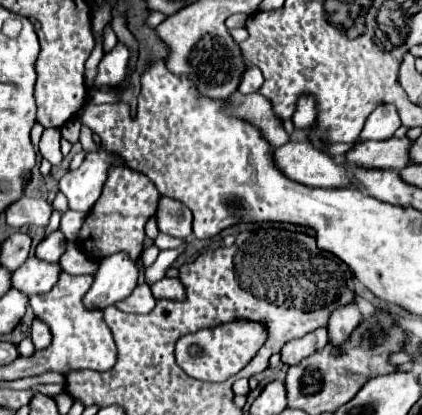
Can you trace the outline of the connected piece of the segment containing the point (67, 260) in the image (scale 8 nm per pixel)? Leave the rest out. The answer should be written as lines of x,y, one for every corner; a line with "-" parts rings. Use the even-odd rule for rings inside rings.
67,242
66,252
59,260
63,271
70,275
93,275
97,271
97,263
74,242

